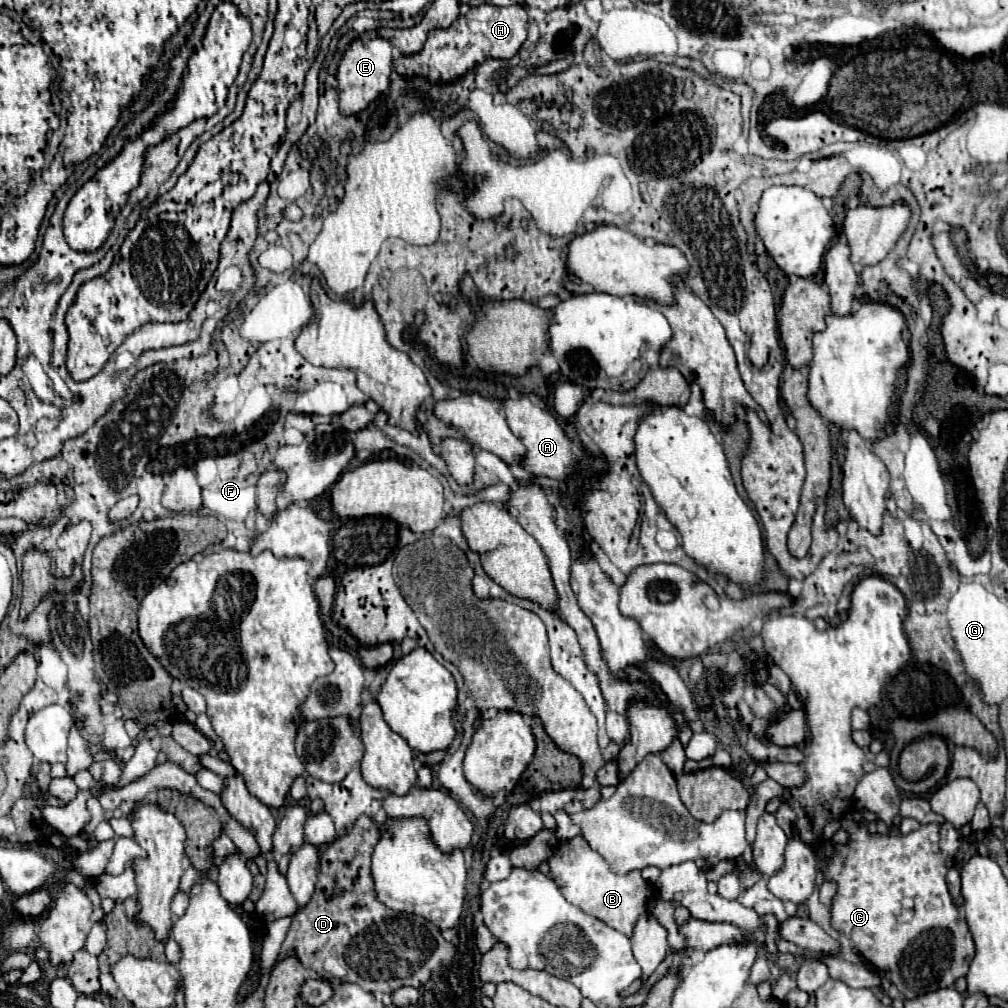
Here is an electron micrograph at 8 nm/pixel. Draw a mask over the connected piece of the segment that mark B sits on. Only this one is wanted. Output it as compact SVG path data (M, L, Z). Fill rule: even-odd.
M581 835L563 841L547 863L551 867L551 879L571 905L577 905L587 915L605 921L609 927L625 933L627 937L631 937L637 919L647 913L647 901L655 895L653 885L641 877L641 871L615 875L607 861L593 851Z

